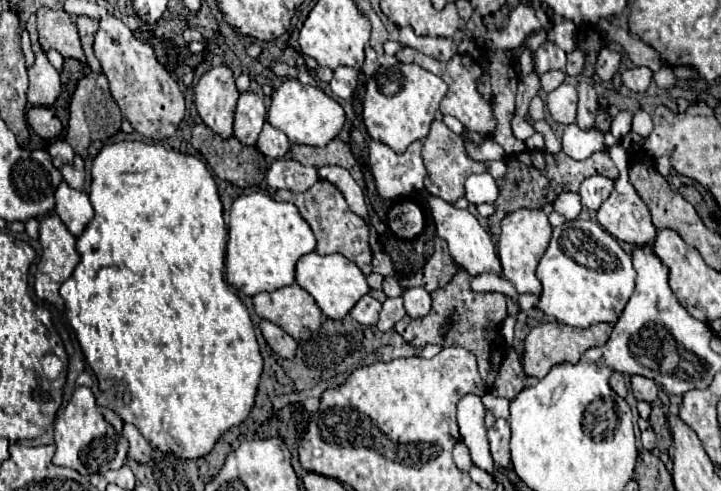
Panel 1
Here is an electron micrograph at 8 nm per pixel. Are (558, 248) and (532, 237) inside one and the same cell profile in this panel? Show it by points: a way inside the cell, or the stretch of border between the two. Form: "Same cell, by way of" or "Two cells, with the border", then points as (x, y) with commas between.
Two cells, with the border (518, 294), (541, 294), (542, 285), (539, 279), (537, 279), (536, 268), (541, 257), (543, 257), (543, 253), (545, 253), (549, 246), (552, 228)

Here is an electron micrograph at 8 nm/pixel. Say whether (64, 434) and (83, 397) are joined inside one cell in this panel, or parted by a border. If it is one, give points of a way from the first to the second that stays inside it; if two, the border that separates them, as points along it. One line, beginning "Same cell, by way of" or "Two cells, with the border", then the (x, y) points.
Same cell, by way of (69, 434)

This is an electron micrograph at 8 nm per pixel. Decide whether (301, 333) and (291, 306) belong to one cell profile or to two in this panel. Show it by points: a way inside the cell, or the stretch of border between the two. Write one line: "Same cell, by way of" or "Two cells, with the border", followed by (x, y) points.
Same cell, by way of (294, 319)

